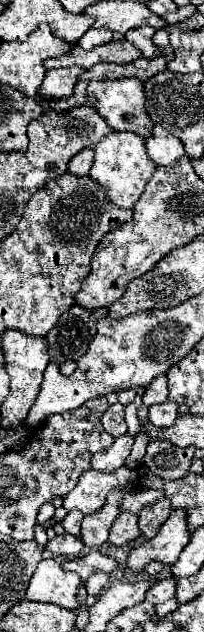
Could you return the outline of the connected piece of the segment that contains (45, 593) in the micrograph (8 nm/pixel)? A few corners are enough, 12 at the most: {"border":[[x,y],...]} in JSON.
{"border":[[42,559],[26,599],[78,613],[82,579]]}

